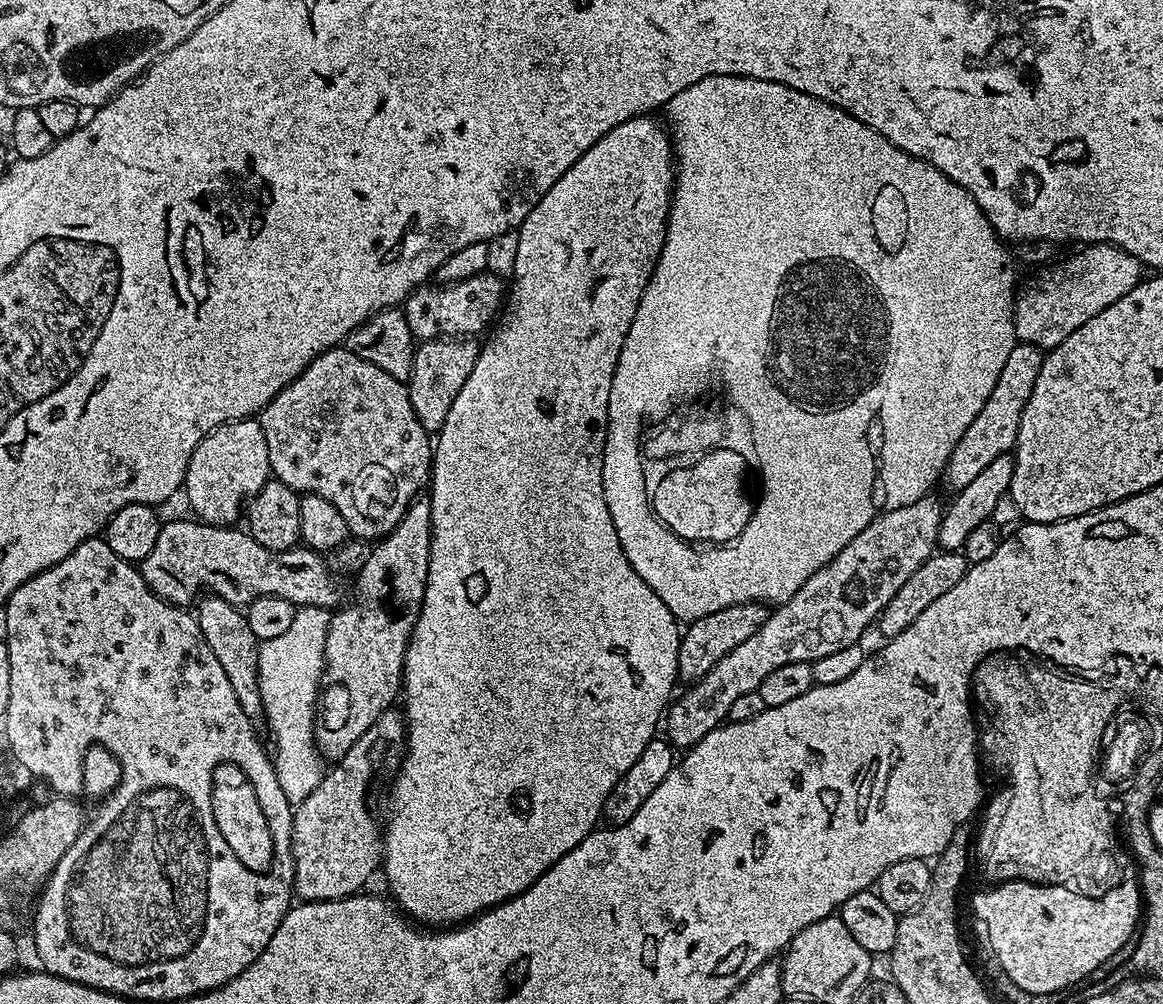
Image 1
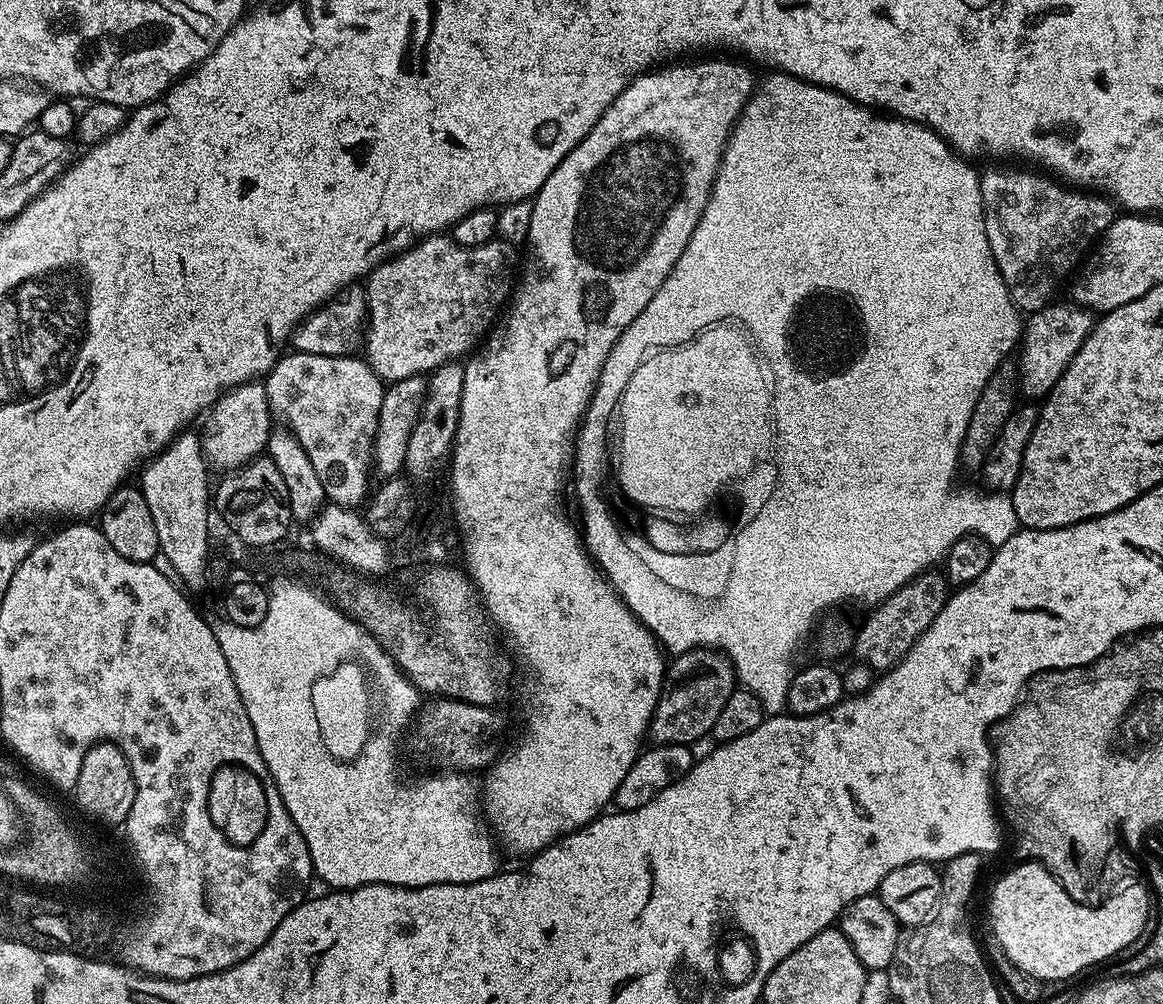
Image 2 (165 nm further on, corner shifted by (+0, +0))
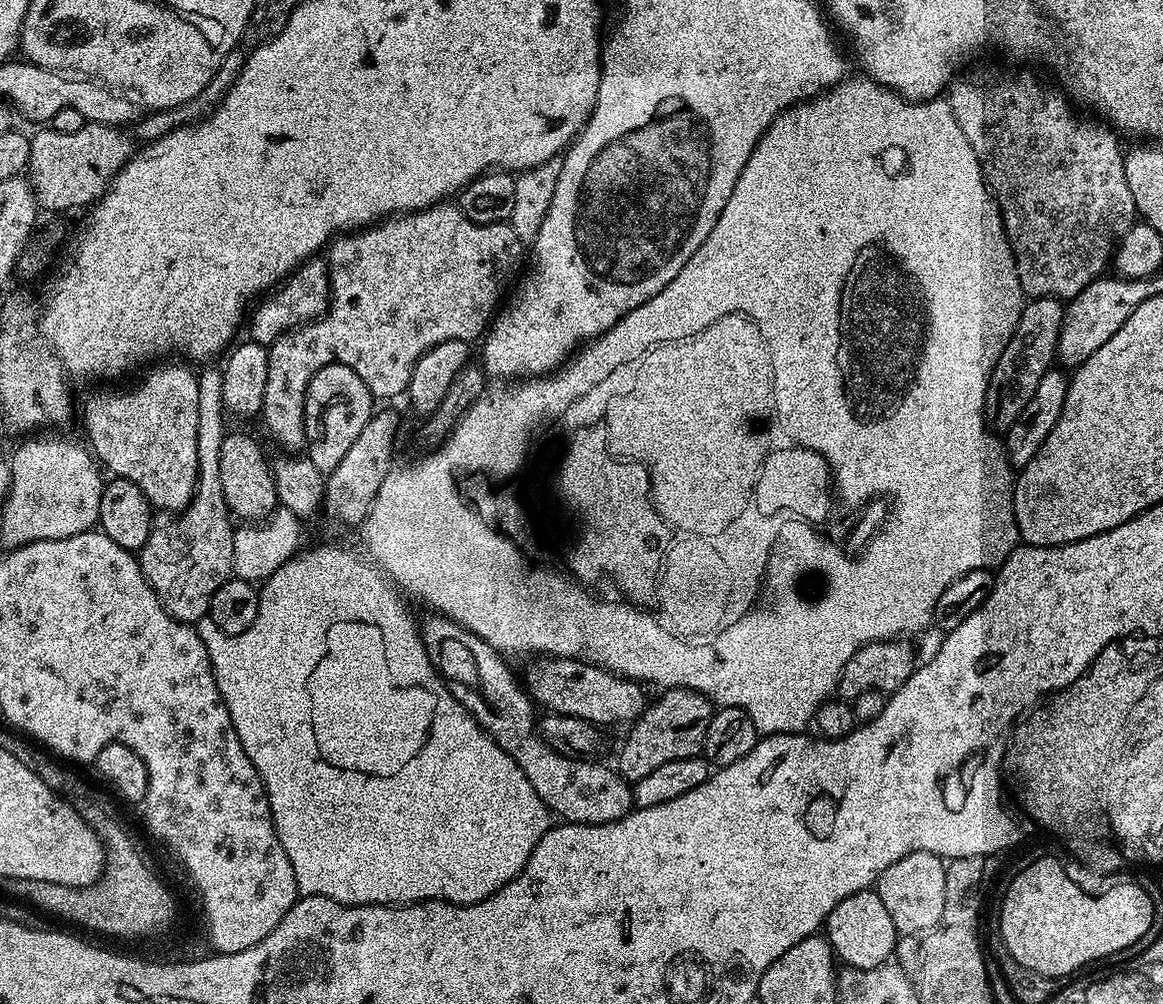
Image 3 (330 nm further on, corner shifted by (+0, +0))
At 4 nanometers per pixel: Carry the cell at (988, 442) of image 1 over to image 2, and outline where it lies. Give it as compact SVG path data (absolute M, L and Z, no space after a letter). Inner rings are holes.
M1049 302L1037 312L1027 313L1022 324L1022 335L1018 345L1018 392L1021 397L1032 402L1043 401L1048 392L1062 378L1066 366L1078 354L1085 338L1092 333L1094 316L1089 309L1075 303L1056 304Z

